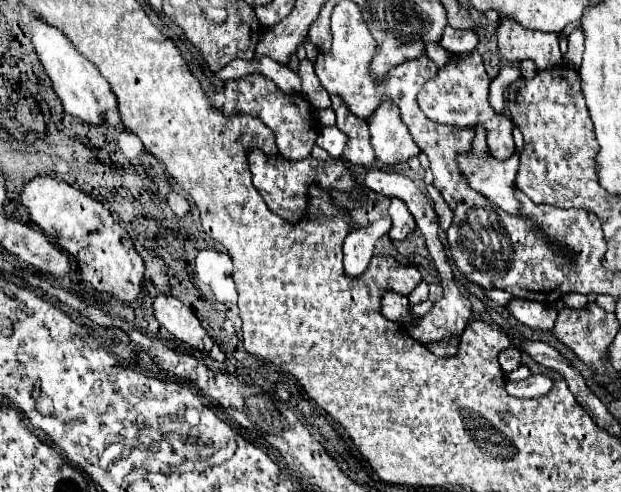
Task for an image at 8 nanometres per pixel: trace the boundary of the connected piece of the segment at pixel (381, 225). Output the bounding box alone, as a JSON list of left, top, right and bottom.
[343,217,391,277]

